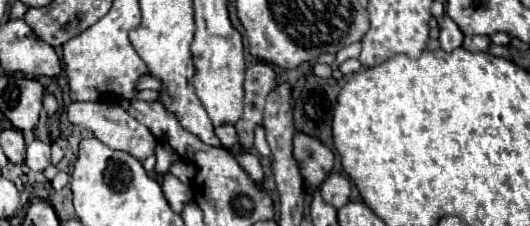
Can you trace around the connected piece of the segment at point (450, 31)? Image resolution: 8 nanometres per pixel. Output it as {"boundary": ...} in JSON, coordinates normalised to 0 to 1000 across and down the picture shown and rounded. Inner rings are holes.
{"boundary":[[[840,71],[836,97],[832,97],[828,186],[832,186],[832,212],[836,212],[840,230],[851,230],[851,221],[866,212],[870,186],[874,186],[874,142],[866,133],[866,115],[862,115],[847,71]]]}

